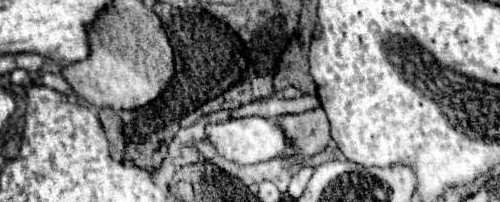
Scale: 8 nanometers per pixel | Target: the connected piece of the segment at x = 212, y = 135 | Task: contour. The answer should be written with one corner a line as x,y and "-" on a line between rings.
240,118
240,120
226,120
220,124
206,126
210,142
216,146
218,154
226,160
238,162
238,164
258,164
272,158
280,158
294,152
294,146
288,142
286,132
282,130
278,118

